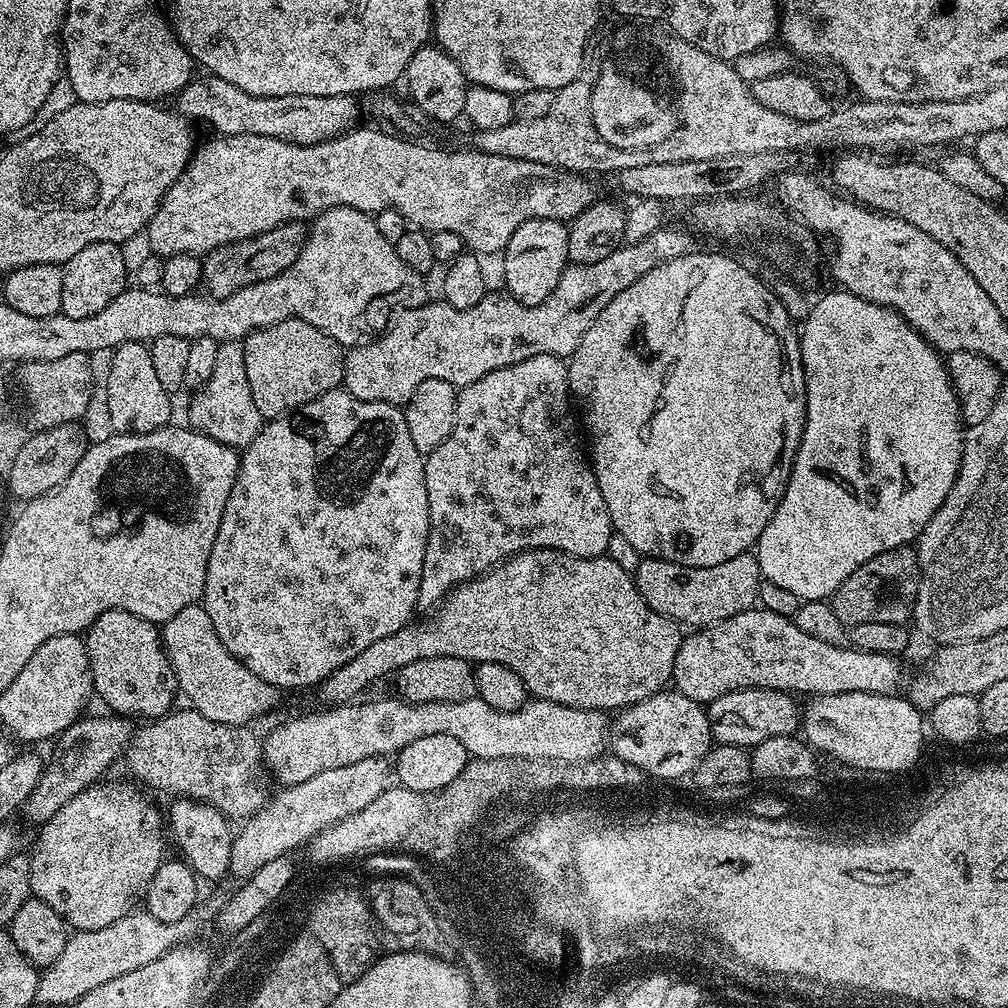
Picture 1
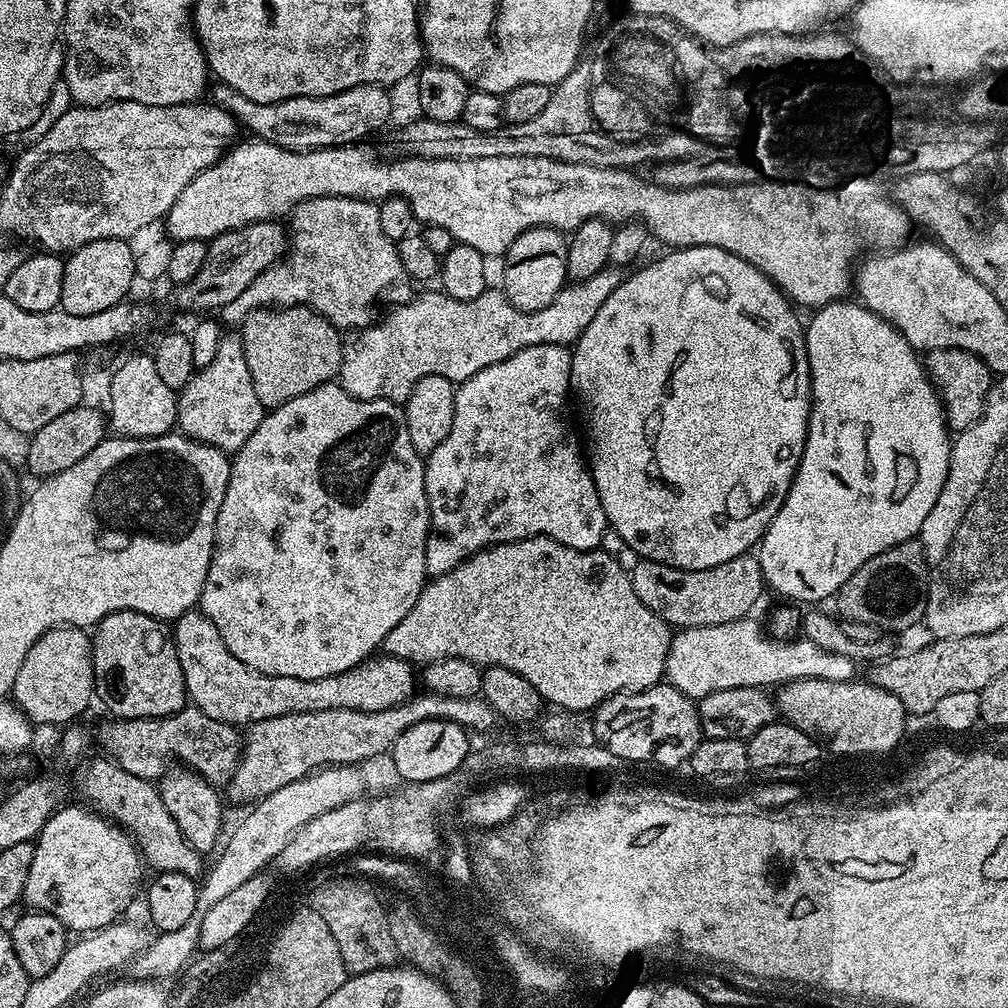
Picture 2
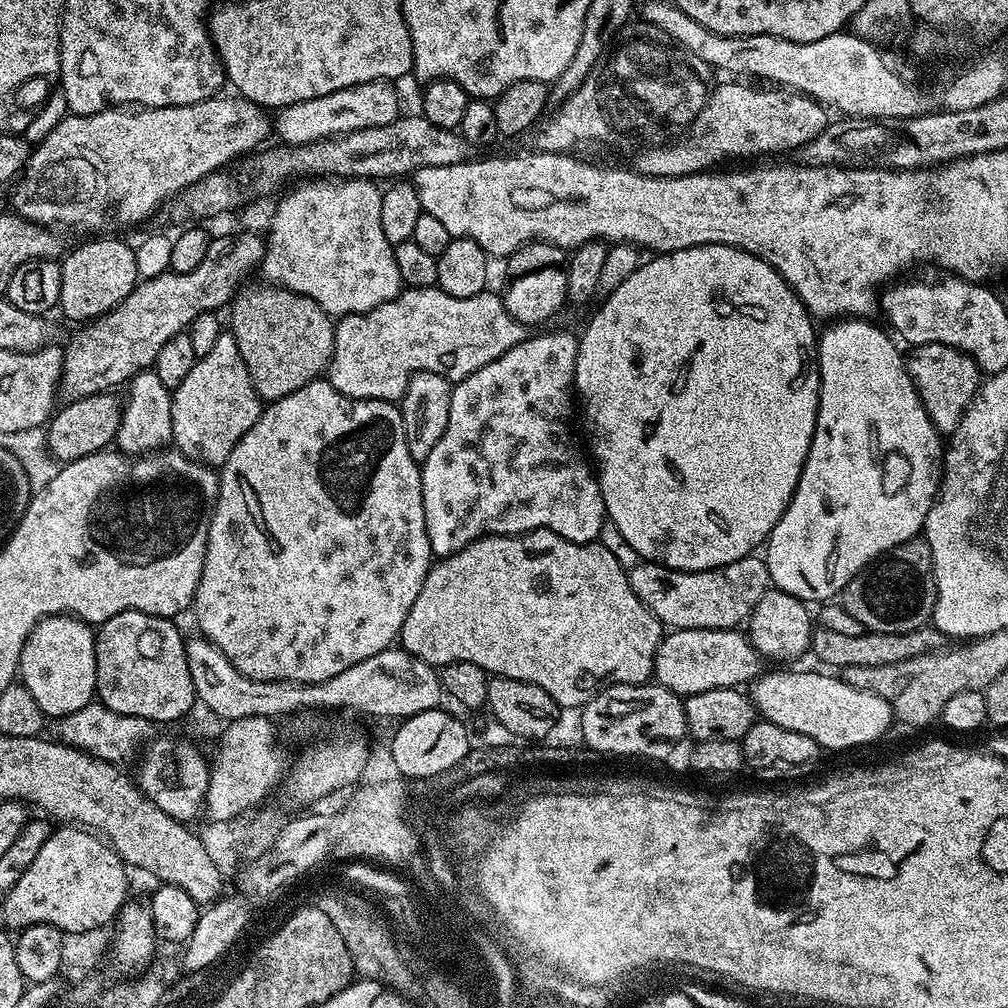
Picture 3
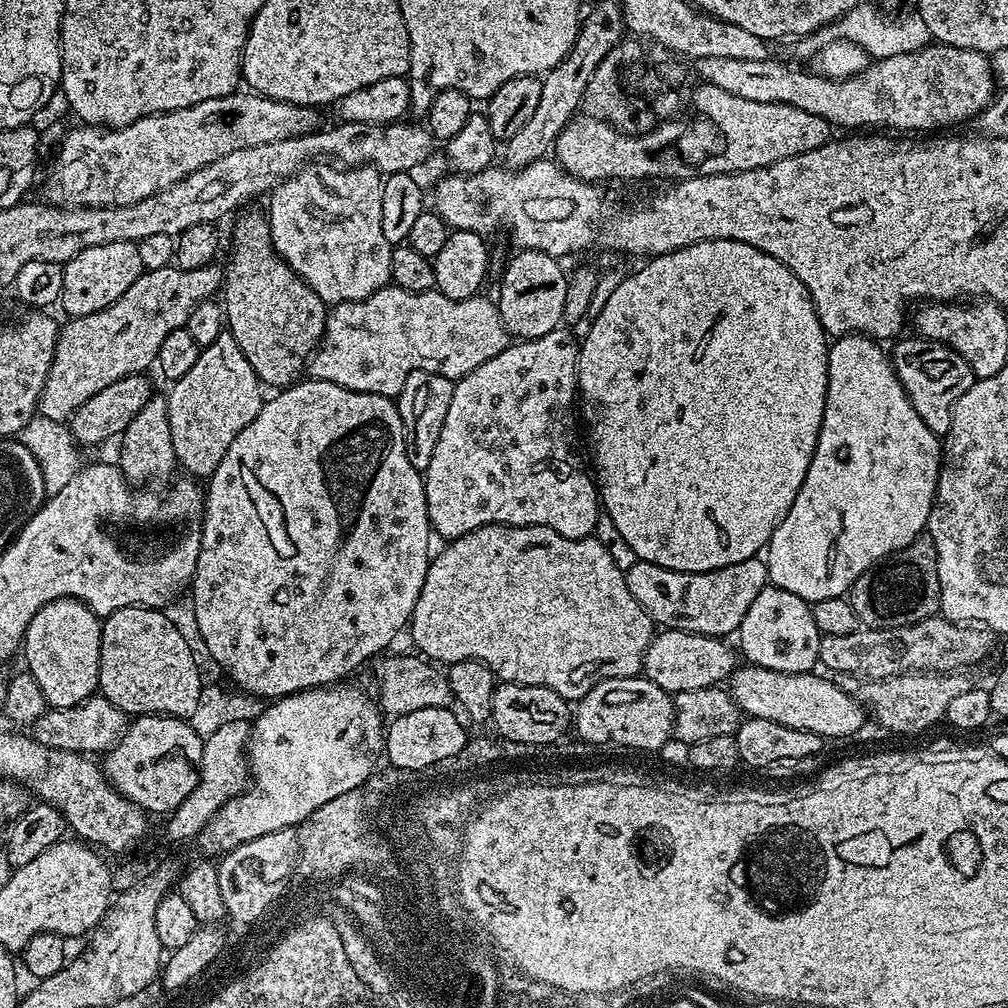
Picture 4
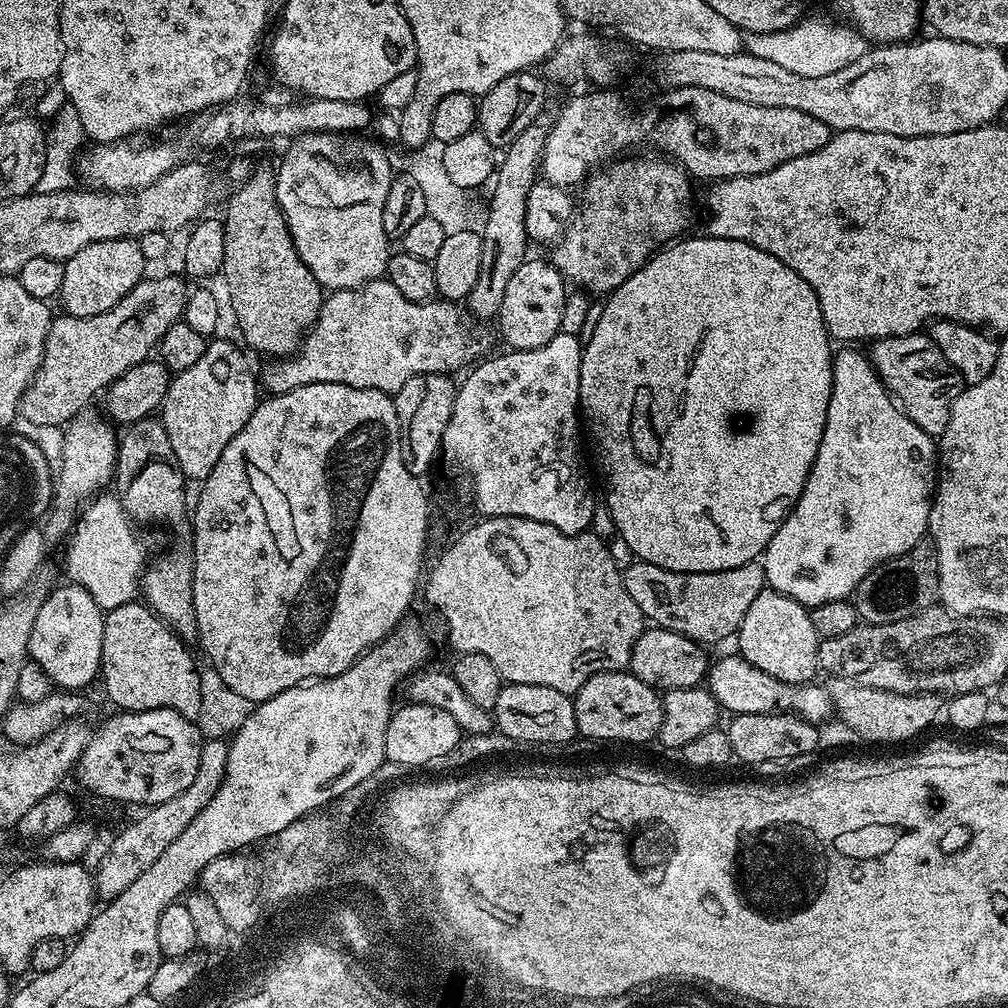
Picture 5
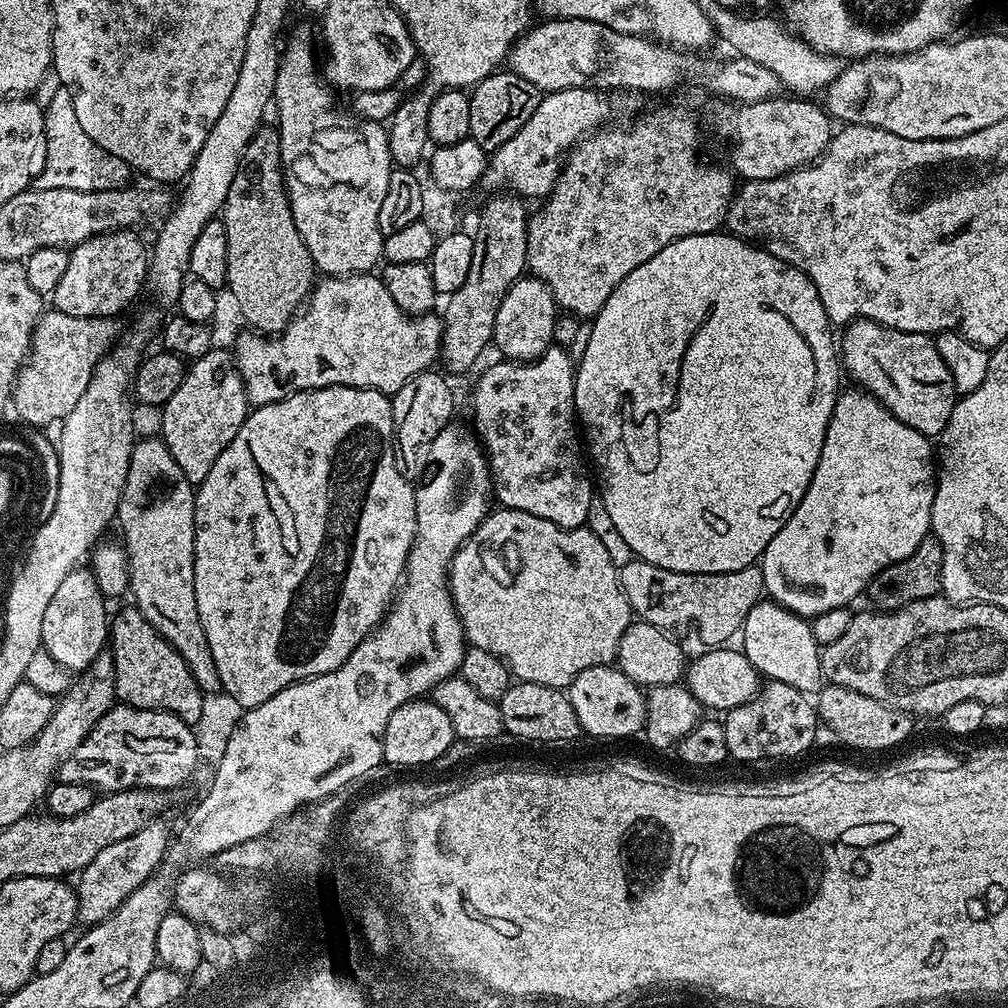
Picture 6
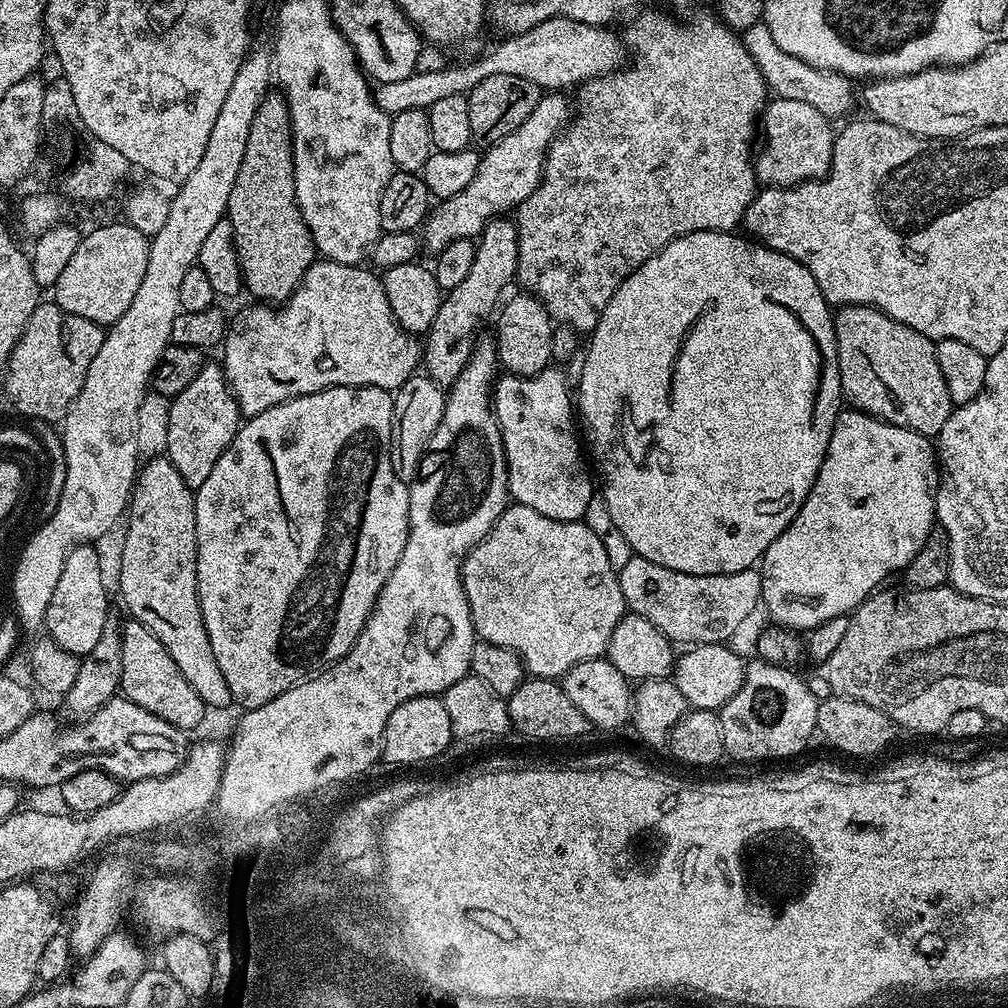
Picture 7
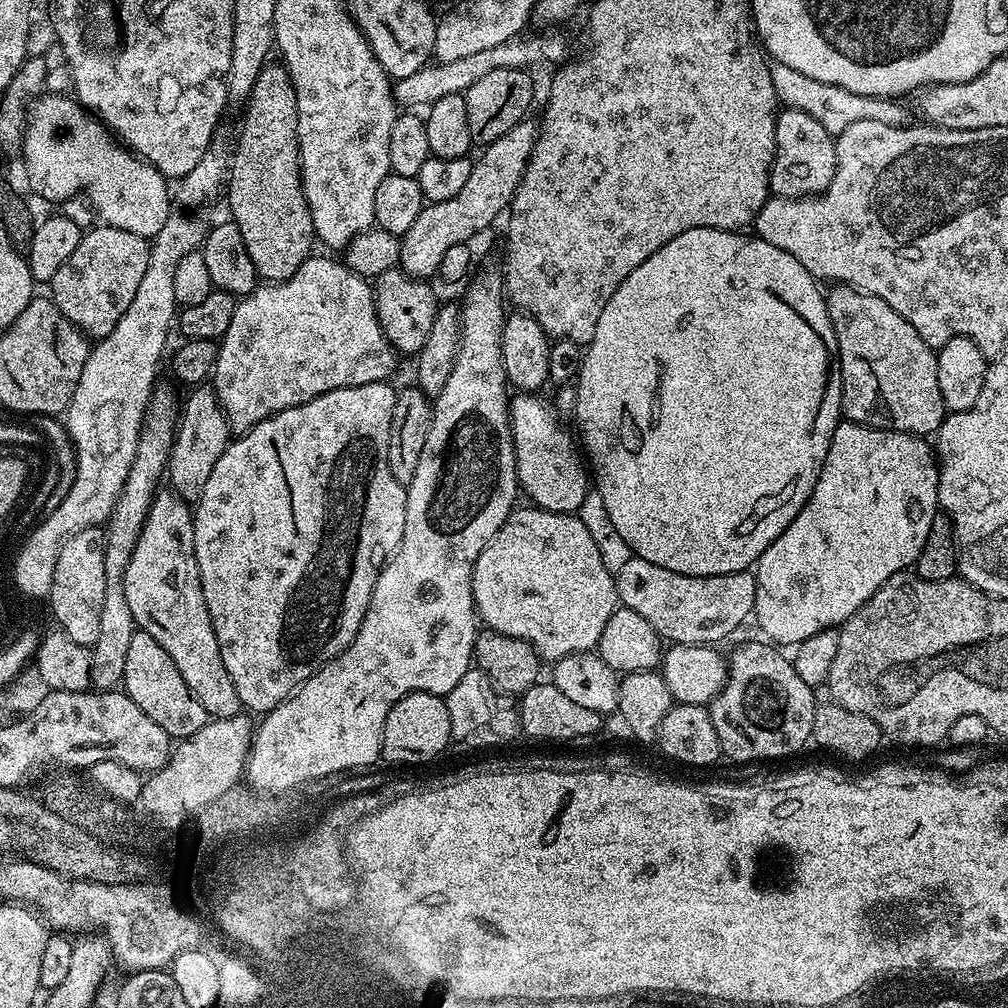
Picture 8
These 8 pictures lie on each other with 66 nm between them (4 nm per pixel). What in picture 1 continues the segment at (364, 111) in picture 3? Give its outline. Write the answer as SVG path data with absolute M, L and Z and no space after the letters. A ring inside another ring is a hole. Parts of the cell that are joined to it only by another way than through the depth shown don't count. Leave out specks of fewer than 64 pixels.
M211 74L193 79L174 97L175 111L188 117L189 121L201 120L213 128L213 133L221 136L237 136L238 134L262 134L266 138L278 138L295 144L317 144L333 140L344 132L351 132L357 127L360 116L360 104L356 96L255 96L246 94L234 86L234 82L226 82L226 78L218 78Z

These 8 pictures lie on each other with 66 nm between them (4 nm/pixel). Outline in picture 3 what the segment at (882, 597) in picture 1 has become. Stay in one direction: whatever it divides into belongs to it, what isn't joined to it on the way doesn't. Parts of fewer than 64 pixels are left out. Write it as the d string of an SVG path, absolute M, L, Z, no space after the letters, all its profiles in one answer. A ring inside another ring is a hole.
M923 535L910 538L894 546L877 560L867 564L844 588L842 603L846 614L858 618L865 630L882 634L906 634L925 627L931 621L936 605L936 579L934 578L934 558L930 554L930 542Z

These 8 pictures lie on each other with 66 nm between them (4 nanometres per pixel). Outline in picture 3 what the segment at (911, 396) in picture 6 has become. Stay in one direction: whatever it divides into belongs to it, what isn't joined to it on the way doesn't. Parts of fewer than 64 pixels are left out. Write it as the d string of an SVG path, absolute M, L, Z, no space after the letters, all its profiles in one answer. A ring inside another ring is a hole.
M917 344L907 353L906 363L920 401L924 404L926 414L930 414L930 422L934 422L936 431L951 434L958 430L965 410L982 383L980 367L962 350L945 344Z

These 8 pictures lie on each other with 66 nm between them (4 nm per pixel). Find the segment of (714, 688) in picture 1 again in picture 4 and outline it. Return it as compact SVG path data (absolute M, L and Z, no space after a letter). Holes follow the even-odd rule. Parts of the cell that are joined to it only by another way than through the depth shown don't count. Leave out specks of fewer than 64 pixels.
M677 628L660 630L653 635L644 655L643 675L654 686L670 694L687 692L723 685L738 667L737 653L721 637L703 636L693 632L683 632Z

